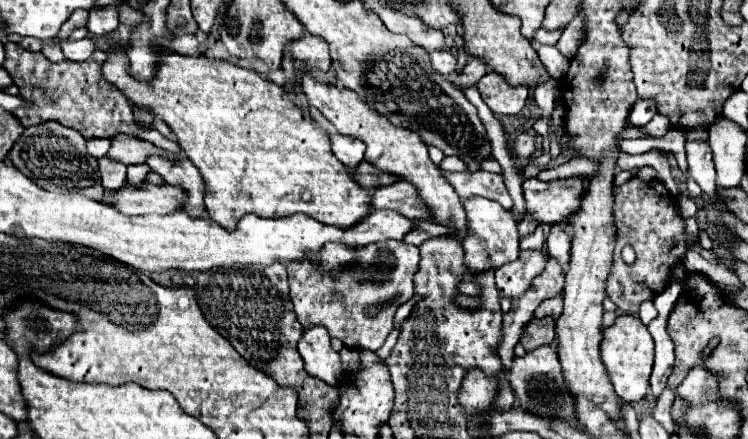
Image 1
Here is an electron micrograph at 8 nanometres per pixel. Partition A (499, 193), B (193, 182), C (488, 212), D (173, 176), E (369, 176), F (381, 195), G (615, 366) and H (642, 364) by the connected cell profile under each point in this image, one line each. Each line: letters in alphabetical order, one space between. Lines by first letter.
A
B D
C
E
F
G H

